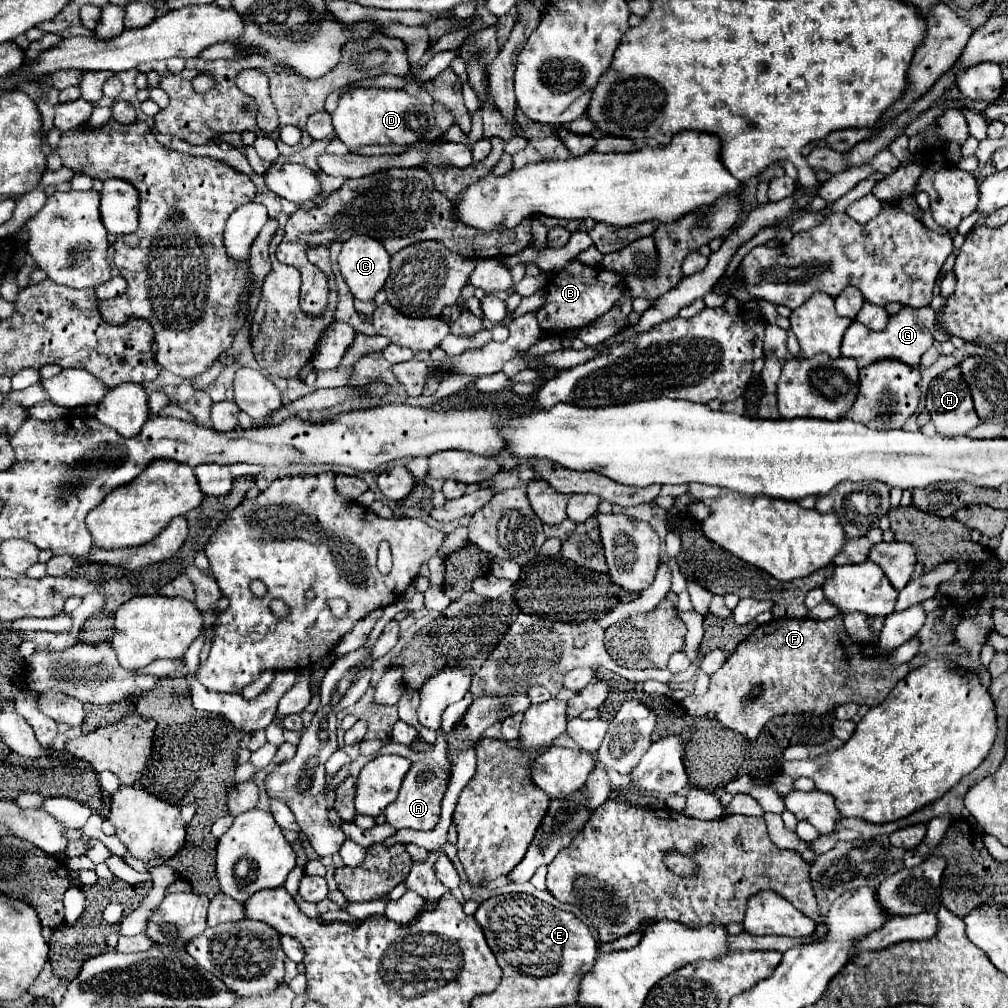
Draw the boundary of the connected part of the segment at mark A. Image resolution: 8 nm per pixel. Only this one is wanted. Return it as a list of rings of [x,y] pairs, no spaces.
[[[420,759],[420,761],[412,763],[412,767],[406,773],[404,783],[400,787],[398,799],[394,803],[390,803],[384,811],[386,821],[394,829],[414,829],[414,831],[434,829],[440,819],[440,801],[444,797],[446,787],[448,787],[448,775],[434,759]]]

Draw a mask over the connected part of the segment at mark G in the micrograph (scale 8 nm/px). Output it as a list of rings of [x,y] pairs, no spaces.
[[[904,305],[894,317],[890,315],[884,331],[872,331],[868,327],[864,327],[862,323],[854,321],[844,335],[842,357],[854,357],[858,361],[858,367],[866,367],[880,359],[898,359],[906,365],[916,367],[920,363],[920,357],[934,343],[934,327],[936,327],[936,315],[930,305],[920,307],[920,309]]]

